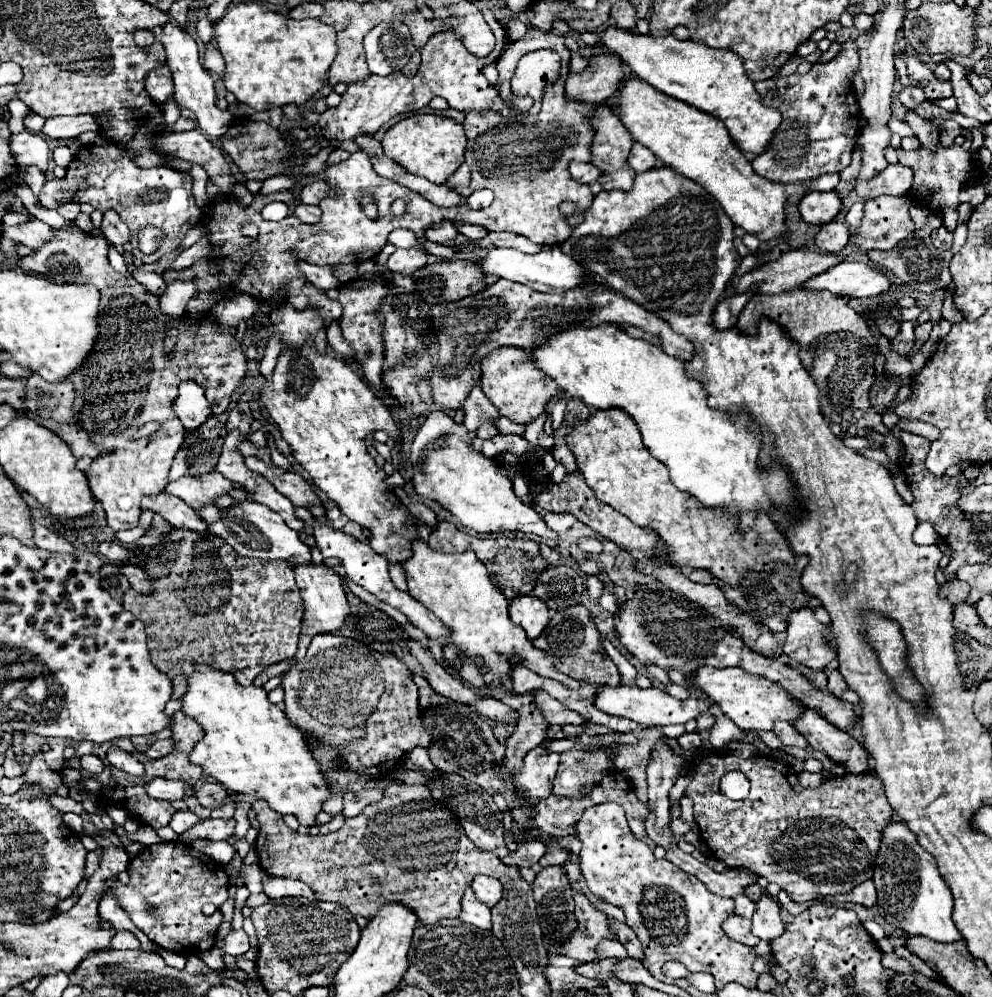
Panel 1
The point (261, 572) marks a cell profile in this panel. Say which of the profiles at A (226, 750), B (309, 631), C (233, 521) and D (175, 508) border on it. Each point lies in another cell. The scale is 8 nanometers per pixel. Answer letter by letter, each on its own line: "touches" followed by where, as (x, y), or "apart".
A: touches (219, 670)
B: touches (303, 610)
C: touches (247, 556)
D: touches (191, 530)

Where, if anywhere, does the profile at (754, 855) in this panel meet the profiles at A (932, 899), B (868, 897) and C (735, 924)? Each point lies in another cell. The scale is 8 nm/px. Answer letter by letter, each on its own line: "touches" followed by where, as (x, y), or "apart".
A: touches (879, 848)
B: touches (859, 884)
C: apart

